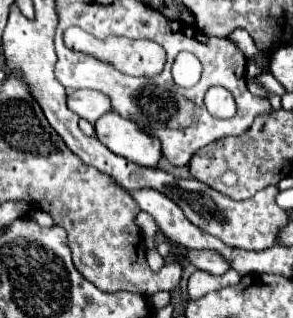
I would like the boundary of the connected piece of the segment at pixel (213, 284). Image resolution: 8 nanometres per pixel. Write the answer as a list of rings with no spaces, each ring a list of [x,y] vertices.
[[[196,270],[188,280],[188,296],[190,296],[190,300],[202,298],[204,294],[208,294],[212,290],[220,290],[220,288],[226,288],[226,286],[232,286],[232,284],[240,282],[240,278],[242,276],[236,274],[236,270],[228,270],[222,276],[214,276],[214,274]]]

